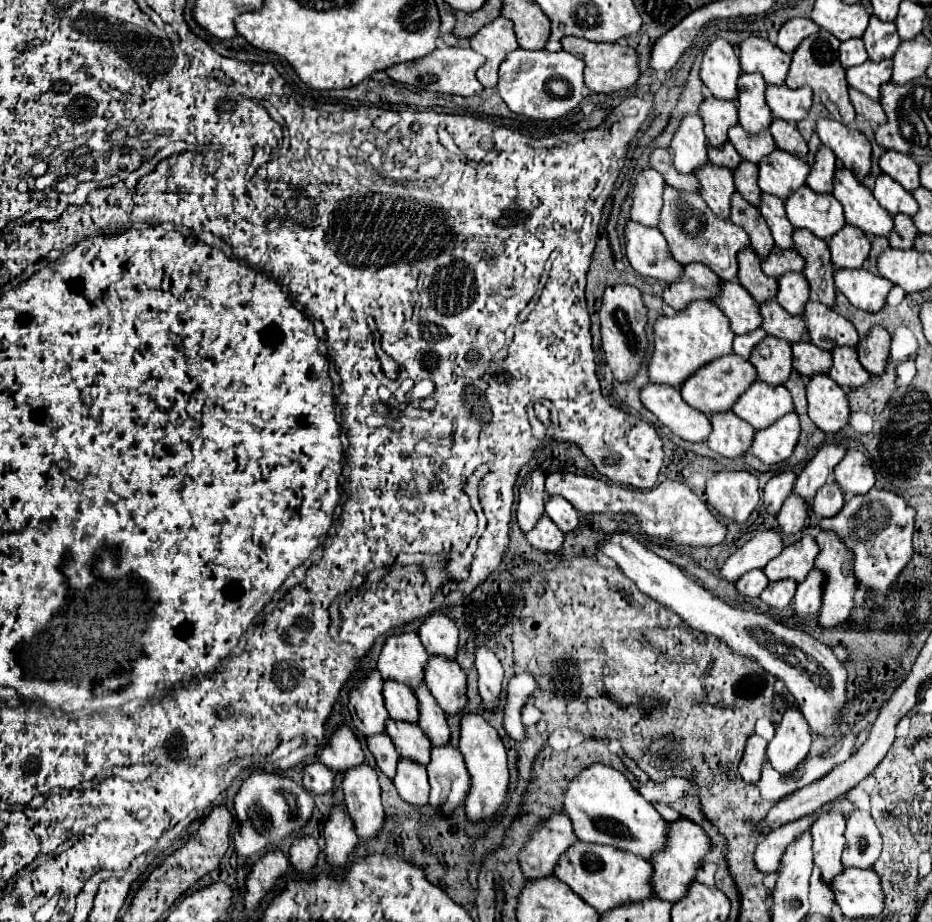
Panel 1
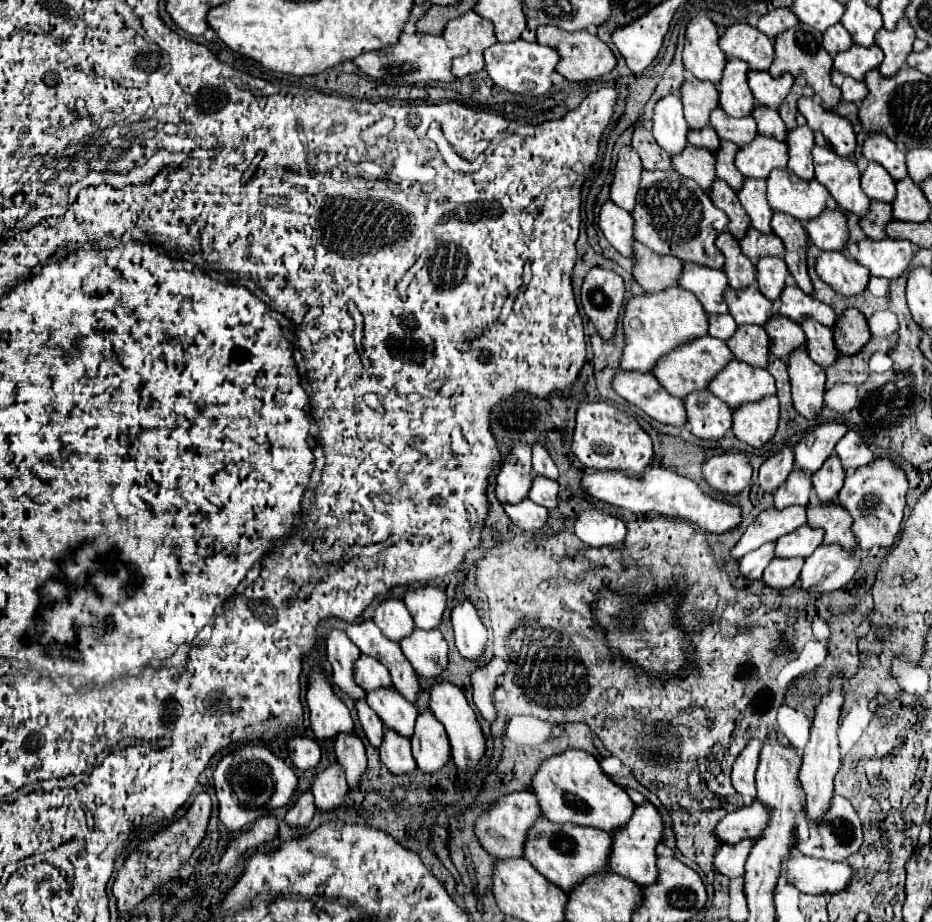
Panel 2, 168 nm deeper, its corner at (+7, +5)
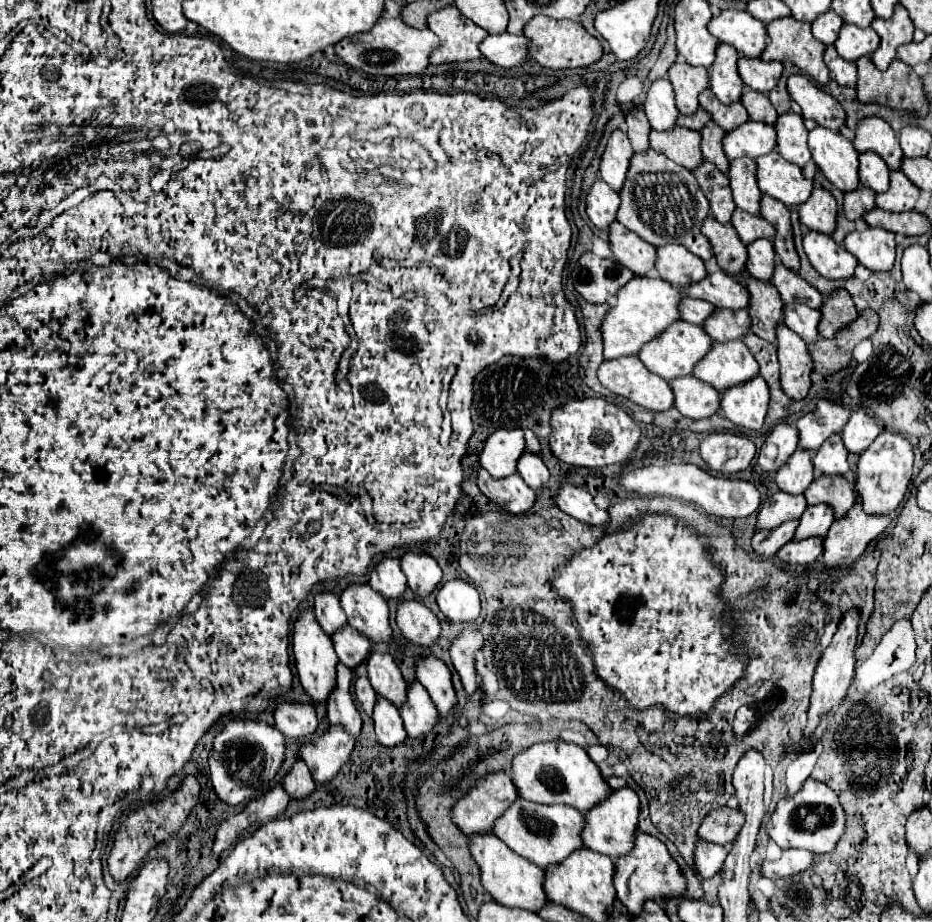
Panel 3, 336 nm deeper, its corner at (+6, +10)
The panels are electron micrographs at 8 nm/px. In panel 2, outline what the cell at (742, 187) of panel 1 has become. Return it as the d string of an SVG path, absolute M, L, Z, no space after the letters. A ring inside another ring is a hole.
M722 140L718 150L714 152L714 158L716 158L716 176L720 180L724 180L728 186L732 186L734 190L738 190L742 186L742 182L744 182L744 176L734 166L736 152L738 152L738 146L734 142L726 142L726 140Z

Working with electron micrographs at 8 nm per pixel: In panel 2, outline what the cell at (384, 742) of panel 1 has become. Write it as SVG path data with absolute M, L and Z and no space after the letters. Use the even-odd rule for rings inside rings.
M358 702L356 710L358 710L358 718L362 722L362 728L366 732L366 738L370 740L372 746L378 748L382 742L382 732L384 732L382 720L374 714L374 710L370 710L370 706L366 702Z

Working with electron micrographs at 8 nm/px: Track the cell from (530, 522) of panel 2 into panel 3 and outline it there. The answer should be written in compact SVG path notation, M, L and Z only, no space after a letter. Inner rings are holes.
M483 469L479 471L477 485L483 495L487 495L493 503L497 503L501 509L505 509L511 515L525 515L531 511L535 505L535 491L519 477L507 477L503 481L495 481L485 473Z

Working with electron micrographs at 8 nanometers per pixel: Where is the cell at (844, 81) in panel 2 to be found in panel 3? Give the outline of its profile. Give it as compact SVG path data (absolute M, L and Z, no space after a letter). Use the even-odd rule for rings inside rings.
M829 45L829 47L825 49L825 63L827 63L827 67L829 67L833 79L835 79L841 87L855 87L855 83L857 83L857 65L843 61L843 59L837 55L837 51L835 51L833 45Z

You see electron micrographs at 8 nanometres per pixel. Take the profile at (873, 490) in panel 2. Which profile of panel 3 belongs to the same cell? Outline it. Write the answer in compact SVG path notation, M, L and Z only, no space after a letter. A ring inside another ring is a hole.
M881 433L871 447L859 457L855 493L861 497L863 511L869 515L891 515L903 503L913 473L913 449L909 441L897 433Z

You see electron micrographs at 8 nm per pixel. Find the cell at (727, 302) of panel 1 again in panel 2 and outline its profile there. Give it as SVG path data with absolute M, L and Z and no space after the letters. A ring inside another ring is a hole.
M694 262L682 264L682 274L678 278L678 286L690 290L700 302L706 314L726 314L728 306L722 298L724 290L728 288L726 274L722 270L698 266Z

